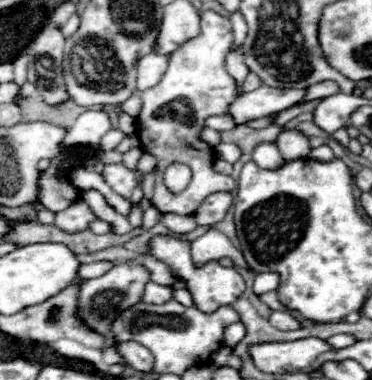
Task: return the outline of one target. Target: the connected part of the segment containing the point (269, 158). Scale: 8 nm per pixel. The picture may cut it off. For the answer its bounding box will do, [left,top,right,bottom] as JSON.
[252,143,285,170]

